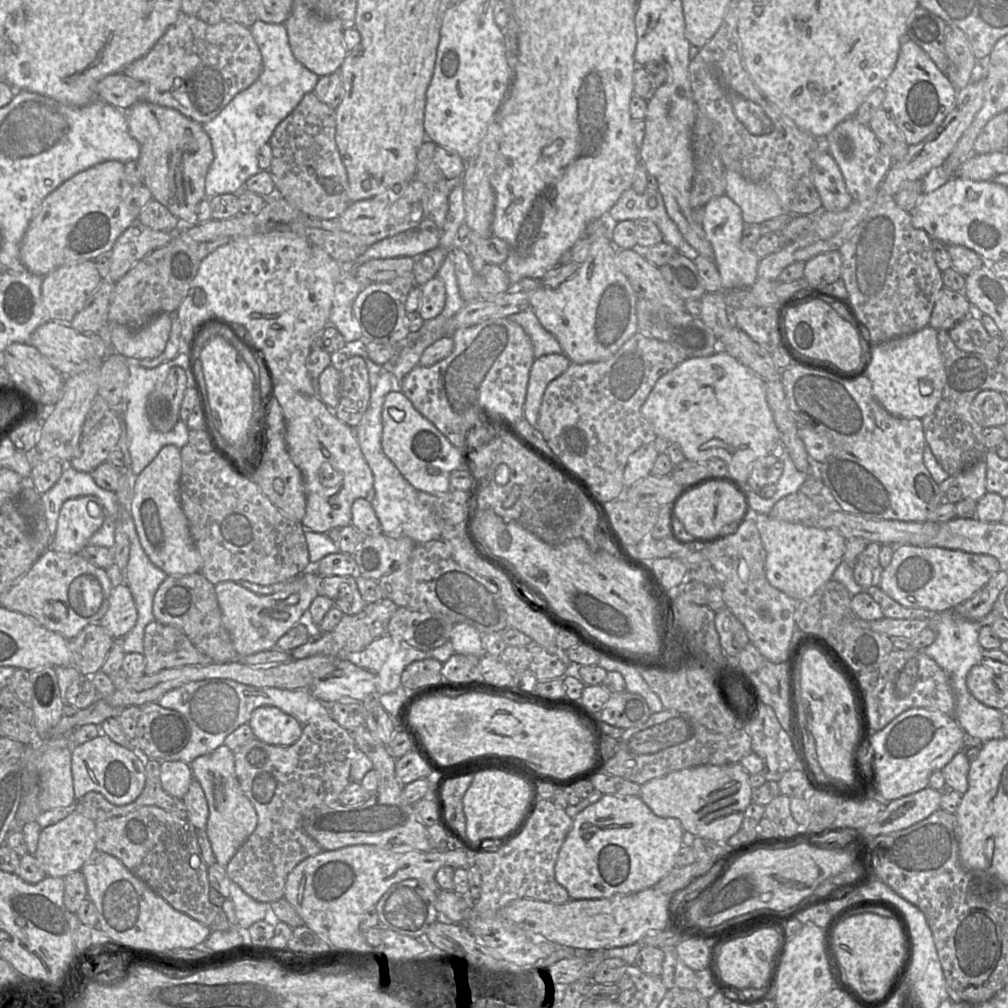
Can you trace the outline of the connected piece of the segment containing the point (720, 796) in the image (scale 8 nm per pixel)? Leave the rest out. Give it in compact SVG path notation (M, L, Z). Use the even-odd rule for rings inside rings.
M740 763L688 767L641 785L640 798L655 815L680 820L684 831L695 837L725 844L741 827L745 810L752 802L749 777Z

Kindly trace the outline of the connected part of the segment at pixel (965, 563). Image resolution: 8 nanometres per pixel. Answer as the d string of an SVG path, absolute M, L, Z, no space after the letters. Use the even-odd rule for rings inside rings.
M912 545L893 546L890 564L877 573L872 585L878 585L888 596L907 608L921 608L933 613L953 609L971 598L1000 571L997 558L941 547Z

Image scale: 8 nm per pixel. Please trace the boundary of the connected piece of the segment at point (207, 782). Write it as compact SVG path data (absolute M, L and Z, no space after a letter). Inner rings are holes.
M221 745L211 753L197 757L190 765L193 778L200 783L207 799L209 817L205 829L216 862L226 867L255 830L258 821L257 813L241 789L235 772L234 752L227 746Z

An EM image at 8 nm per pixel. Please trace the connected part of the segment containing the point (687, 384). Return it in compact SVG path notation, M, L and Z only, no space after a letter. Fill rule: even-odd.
M724 350L707 357L686 358L661 376L643 403L641 413L657 436L681 446L687 460L707 463L712 458L722 459L727 464L728 474L744 489L754 462L781 445L766 399L766 381Z

